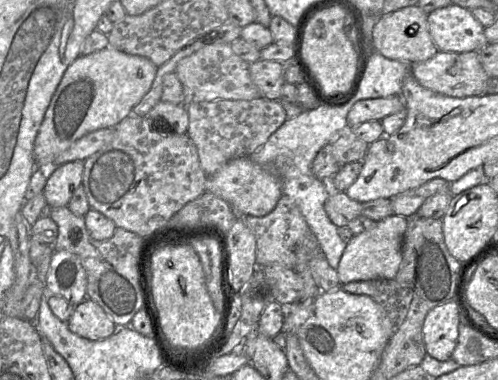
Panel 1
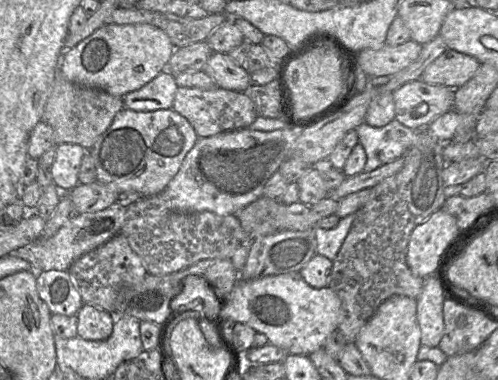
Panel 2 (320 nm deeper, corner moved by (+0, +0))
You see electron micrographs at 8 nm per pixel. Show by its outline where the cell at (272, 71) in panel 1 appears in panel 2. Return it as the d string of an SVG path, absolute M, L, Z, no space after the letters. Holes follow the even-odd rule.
M214 52L203 71L223 89L244 92L252 84L248 70L236 64L228 53Z

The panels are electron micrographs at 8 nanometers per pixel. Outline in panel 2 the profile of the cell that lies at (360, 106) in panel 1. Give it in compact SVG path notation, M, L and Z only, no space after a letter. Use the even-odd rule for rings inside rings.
M414 80L393 92L395 119L414 130L425 129L454 107L456 89Z

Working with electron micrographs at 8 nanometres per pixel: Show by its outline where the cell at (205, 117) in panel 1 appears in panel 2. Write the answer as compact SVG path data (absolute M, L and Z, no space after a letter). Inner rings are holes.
M218 86L209 90L178 87L172 109L189 121L199 138L248 128L258 117L253 101L244 92Z

